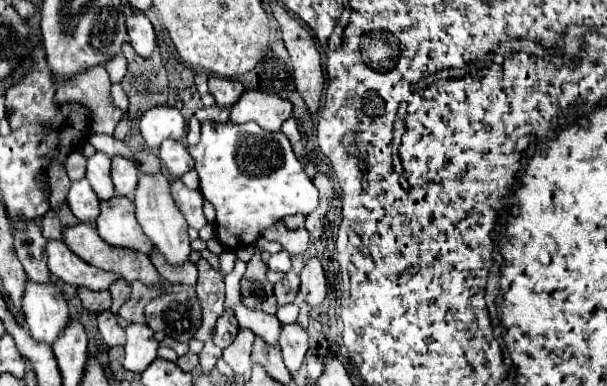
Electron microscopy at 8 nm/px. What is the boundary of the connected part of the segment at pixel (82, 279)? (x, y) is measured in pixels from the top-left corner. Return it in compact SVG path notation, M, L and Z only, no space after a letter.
M46 239L46 253L50 273L68 285L86 287L90 291L104 291L112 281L118 279L118 275L108 275L108 271L98 271L96 267L84 263L62 241Z

